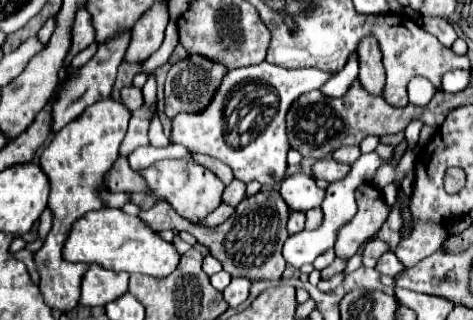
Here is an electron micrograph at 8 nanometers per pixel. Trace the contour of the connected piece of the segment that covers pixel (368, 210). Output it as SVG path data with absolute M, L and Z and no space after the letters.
M364 186L356 190L356 204L358 204L358 214L356 218L340 230L340 238L336 240L334 252L342 260L350 260L360 244L368 240L370 236L380 230L380 226L386 222L388 216L388 204L382 196L380 190Z

